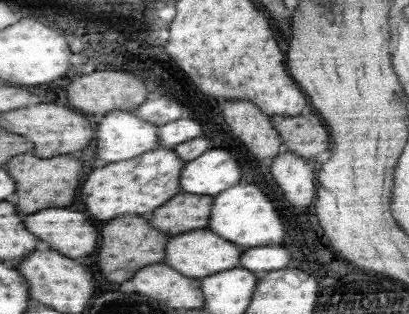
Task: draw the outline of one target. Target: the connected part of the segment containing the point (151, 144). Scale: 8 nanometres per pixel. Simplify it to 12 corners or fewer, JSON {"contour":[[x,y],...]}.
{"contour":[[134,111],[99,122],[97,156],[121,162],[161,148]]}

